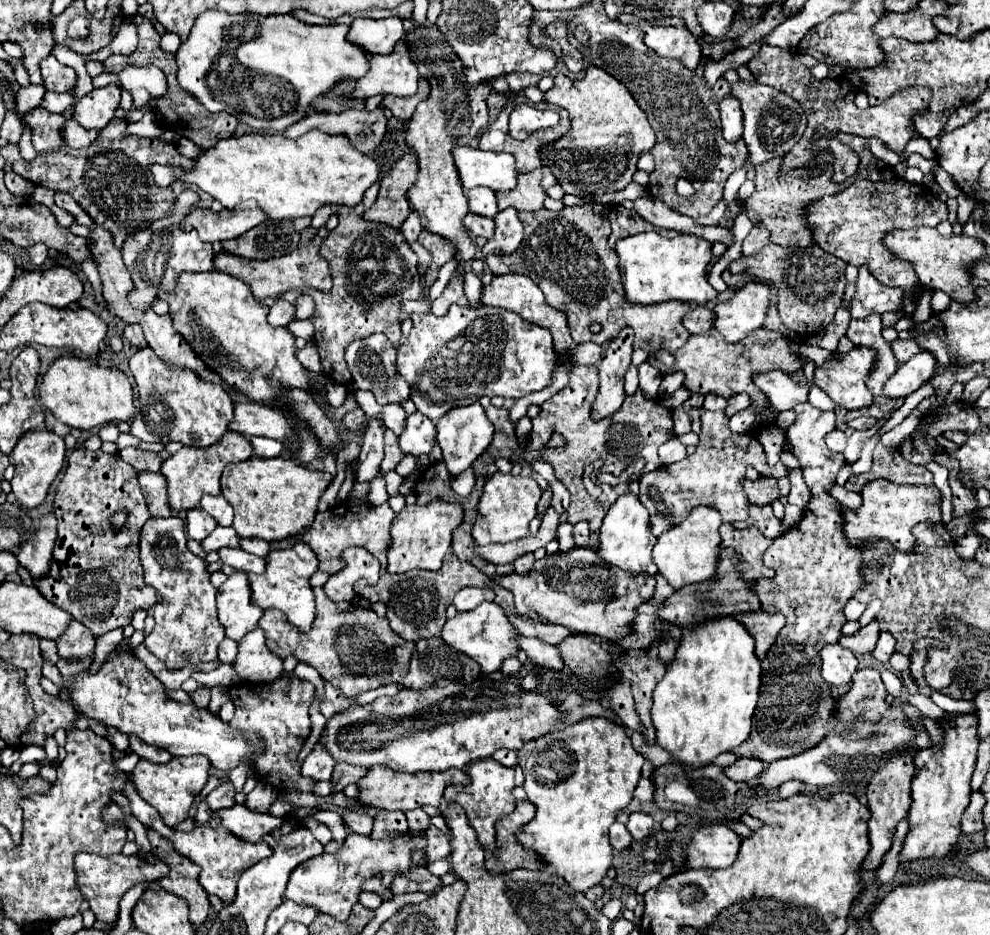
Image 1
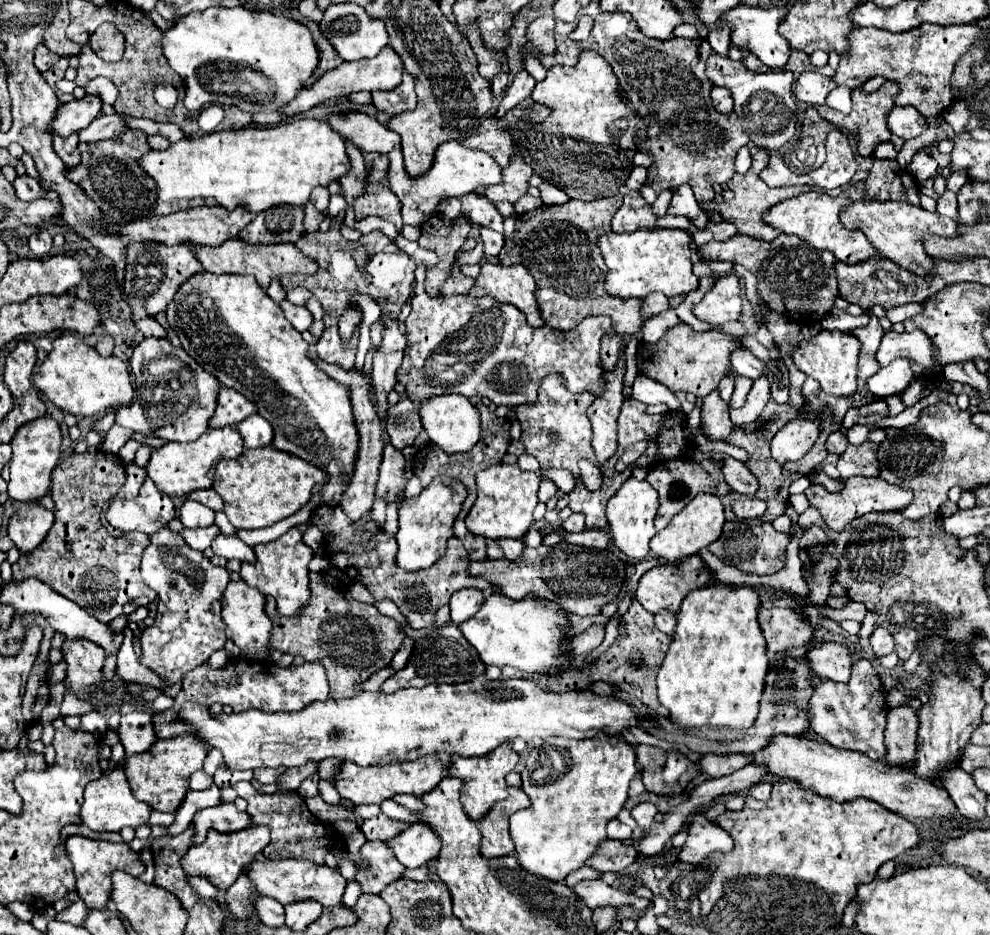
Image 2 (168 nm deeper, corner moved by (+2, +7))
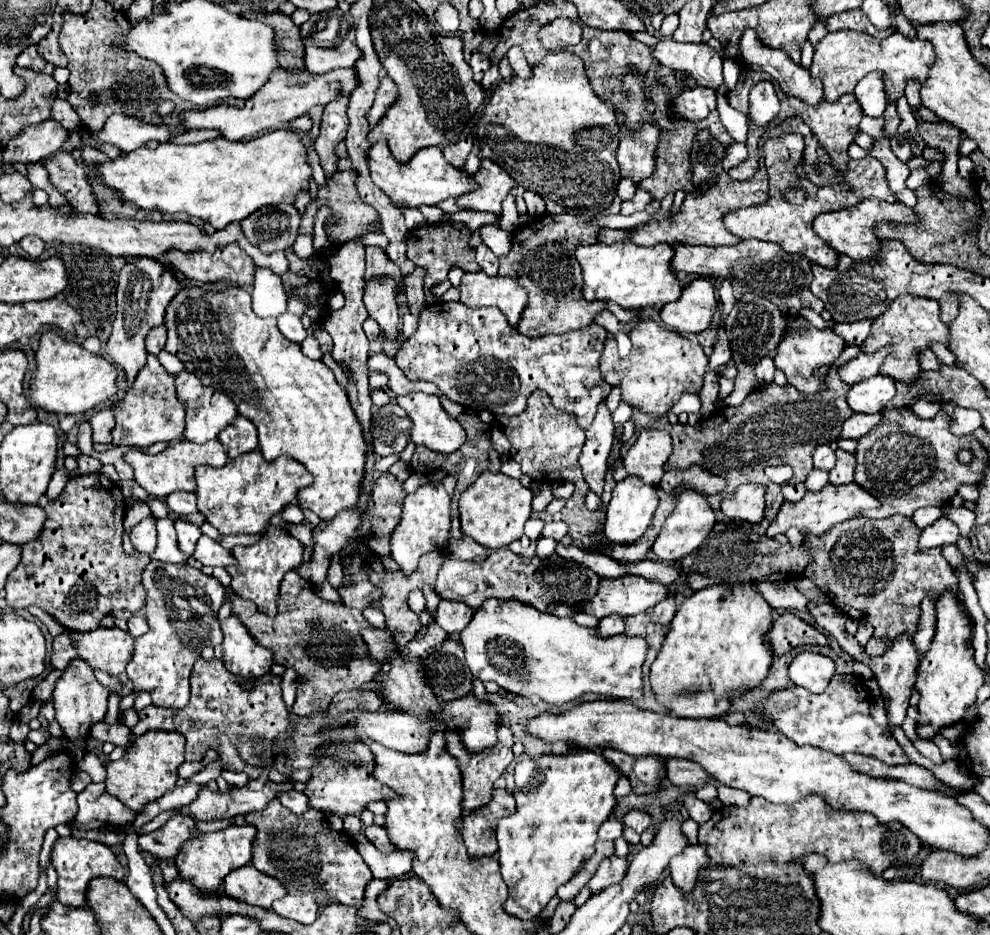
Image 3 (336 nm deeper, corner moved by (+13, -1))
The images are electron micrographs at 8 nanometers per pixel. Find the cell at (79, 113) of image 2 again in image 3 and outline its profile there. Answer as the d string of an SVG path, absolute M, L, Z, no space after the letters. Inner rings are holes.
M52 118L28 126L24 132L20 132L20 136L10 140L8 146L4 148L4 164L2 164L4 172L10 170L14 162L28 164L54 156L60 150L60 146L68 140L68 136L70 132Z

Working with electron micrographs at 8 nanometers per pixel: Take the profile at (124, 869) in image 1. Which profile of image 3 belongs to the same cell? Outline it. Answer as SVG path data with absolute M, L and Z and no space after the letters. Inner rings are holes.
M72 836L56 840L52 850L52 866L58 872L58 902L70 908L86 906L86 892L92 878L110 876L114 880L124 880L124 868L108 846L90 840L76 840Z

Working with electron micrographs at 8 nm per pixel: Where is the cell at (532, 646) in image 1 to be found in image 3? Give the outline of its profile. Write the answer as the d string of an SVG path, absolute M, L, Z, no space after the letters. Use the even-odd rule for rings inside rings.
M616 614L602 618L596 628L596 636L616 636L622 632L624 632L624 618Z

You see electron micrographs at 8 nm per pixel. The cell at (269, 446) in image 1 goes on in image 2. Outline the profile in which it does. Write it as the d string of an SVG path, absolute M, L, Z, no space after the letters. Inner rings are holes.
M253 414L247 420L243 420L241 424L237 424L237 432L241 434L241 438L245 442L245 448L261 448L261 446L269 446L273 442L271 424L259 414Z

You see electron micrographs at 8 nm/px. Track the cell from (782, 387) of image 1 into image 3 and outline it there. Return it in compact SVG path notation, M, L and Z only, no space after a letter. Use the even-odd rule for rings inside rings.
M722 332L720 336L718 336L718 340L716 340L716 344L714 344L714 352L712 352L712 356L710 356L710 370L718 370L720 366L724 366L724 362L730 362L730 358L732 358L732 350L730 350L730 346L728 346L728 338L726 338L726 334Z

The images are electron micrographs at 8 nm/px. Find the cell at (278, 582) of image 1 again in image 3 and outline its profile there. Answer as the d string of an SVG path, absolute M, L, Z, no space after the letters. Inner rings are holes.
M268 526L266 534L256 544L232 548L232 554L238 560L238 564L226 568L232 576L230 588L240 598L252 600L258 606L258 610L264 612L266 616L276 616L276 612L278 612L276 600L278 600L278 594L280 594L280 580L284 578L286 572L290 572L290 570L294 570L302 564L302 552L304 552L304 548L296 538L282 532L280 528Z

